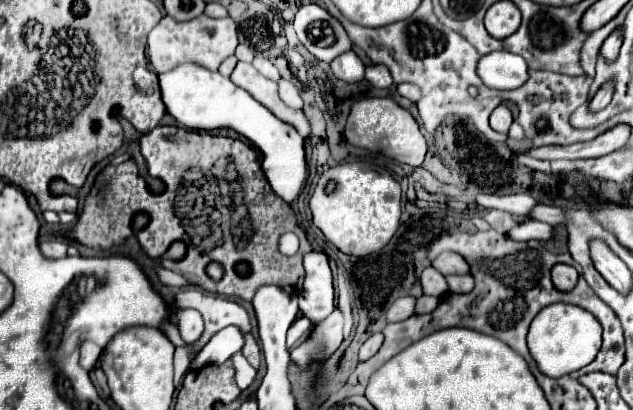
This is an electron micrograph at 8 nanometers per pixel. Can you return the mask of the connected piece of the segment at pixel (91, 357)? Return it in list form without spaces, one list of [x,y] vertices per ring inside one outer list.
[[[84,343],[82,351],[80,351],[80,365],[86,371],[92,371],[96,367],[96,363],[98,363],[100,353],[102,353],[102,349],[96,343]]]

